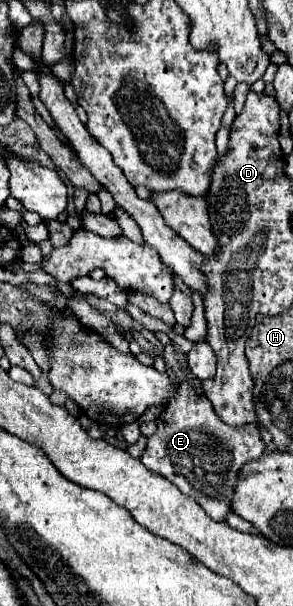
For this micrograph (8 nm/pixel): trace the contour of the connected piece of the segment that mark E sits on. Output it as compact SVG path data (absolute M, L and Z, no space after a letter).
M188 383L178 385L178 395L156 419L156 433L148 437L142 463L146 469L172 481L184 495L192 497L212 519L226 521L232 511L232 495L240 469L248 461L262 457L266 445L256 425L228 427L204 395L198 395Z

